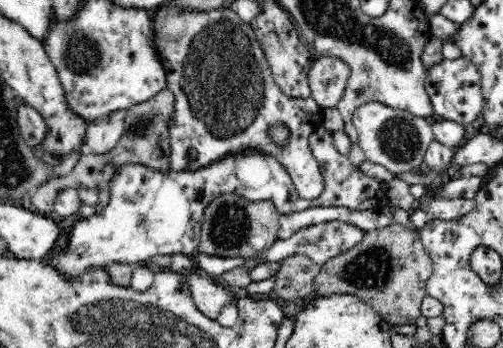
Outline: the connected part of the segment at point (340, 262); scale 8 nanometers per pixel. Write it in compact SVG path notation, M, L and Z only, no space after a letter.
M395 221L395 223L388 225L381 229L374 229L364 233L363 240L355 245L352 249L349 249L346 253L341 253L332 259L329 259L327 263L322 266L321 272L315 277L314 290L317 291L317 296L331 296L331 295L353 295L358 297L367 303L387 324L392 326L402 326L415 324L418 317L421 314L421 303L423 298L427 296L427 281L430 280L434 266L432 260L429 258L427 251L422 245L421 238L419 237L419 229L409 229L403 226L403 221Z

